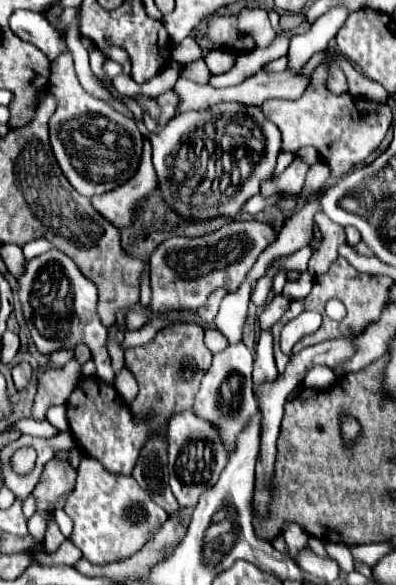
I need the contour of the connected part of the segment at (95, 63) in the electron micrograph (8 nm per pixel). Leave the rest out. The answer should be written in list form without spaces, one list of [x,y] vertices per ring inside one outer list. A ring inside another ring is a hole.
[[[94,47],[91,51],[89,51],[89,64],[91,70],[97,78],[102,80],[105,84],[110,85],[109,89],[115,91],[115,88],[112,85],[112,80],[105,75],[101,68],[105,61],[105,56],[99,49],[97,49],[97,47]]]

